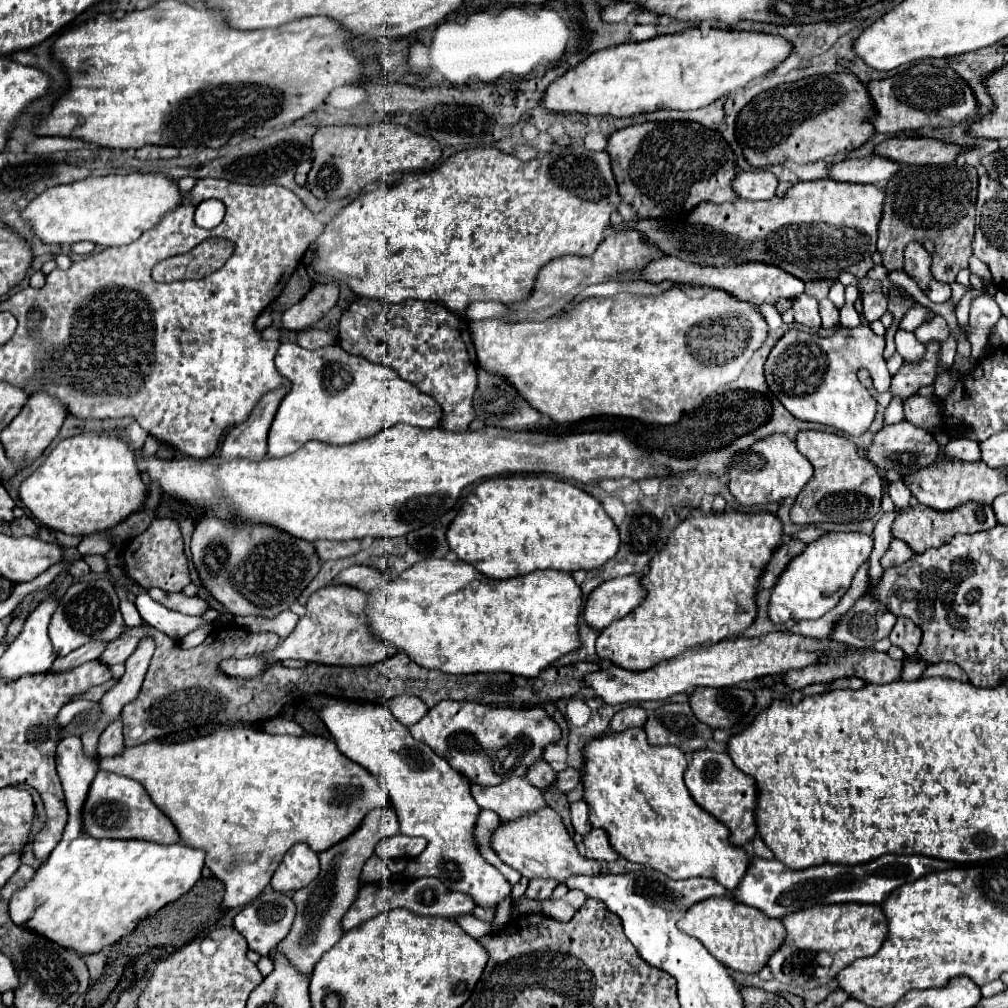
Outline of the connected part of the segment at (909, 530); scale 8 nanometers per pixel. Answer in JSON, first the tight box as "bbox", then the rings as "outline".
{"bbox":[892,503,998,553],"outline":[[[916,503],[914,507],[906,507],[906,511],[902,511],[902,515],[898,515],[898,519],[894,521],[894,527],[892,527],[892,537],[908,543],[908,547],[914,553],[924,553],[926,549],[950,543],[952,537],[958,533],[986,531],[986,529],[992,529],[996,523],[998,521],[996,521],[996,515],[990,505],[968,503],[966,507],[958,507],[958,511],[944,513],[944,511],[934,511],[922,503]]]}

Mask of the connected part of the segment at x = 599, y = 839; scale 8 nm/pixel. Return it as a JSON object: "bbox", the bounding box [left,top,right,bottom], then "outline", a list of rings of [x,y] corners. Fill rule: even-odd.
{"bbox":[584,829,618,863],"outline":[[[592,829],[584,837],[584,845],[586,845],[586,857],[588,859],[596,859],[596,861],[604,861],[604,863],[618,859],[618,853],[610,847],[608,835],[602,829]]]}

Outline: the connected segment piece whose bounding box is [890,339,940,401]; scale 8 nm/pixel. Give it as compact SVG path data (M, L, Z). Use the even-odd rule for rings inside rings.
M928 341L926 343L926 353L918 363L908 363L904 361L904 365L892 375L890 381L890 393L900 397L902 401L906 401L908 397L916 395L916 391L920 387L932 385L938 373L938 365L940 365L940 341Z

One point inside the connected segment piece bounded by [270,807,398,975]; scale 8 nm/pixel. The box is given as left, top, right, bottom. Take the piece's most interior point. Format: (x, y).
(320, 906)

